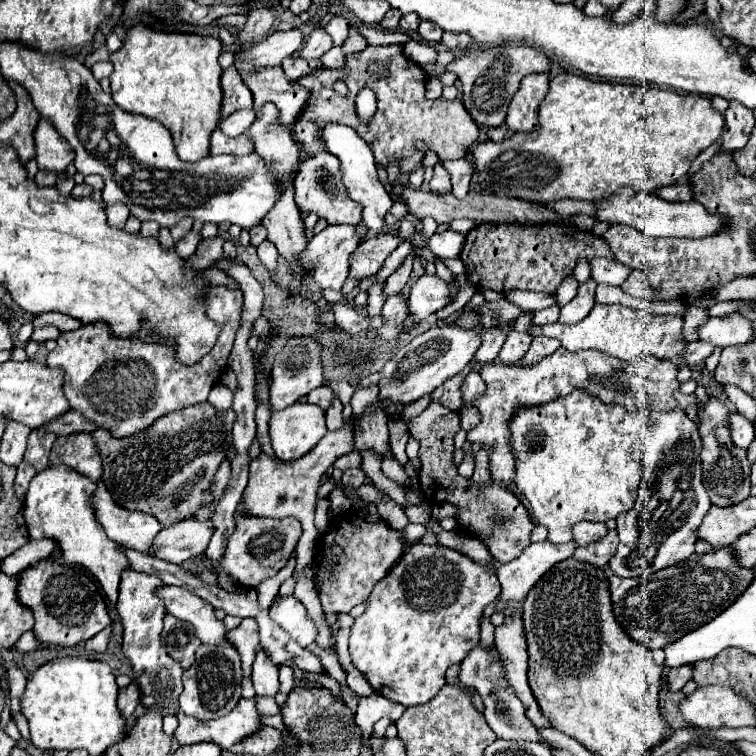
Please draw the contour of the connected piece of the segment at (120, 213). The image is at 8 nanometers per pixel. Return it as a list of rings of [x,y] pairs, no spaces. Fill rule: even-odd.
[[[108,204],[106,214],[108,214],[108,226],[118,228],[118,230],[122,230],[126,220],[130,218],[130,212],[128,212],[128,208],[124,208],[124,204],[116,204],[116,206]]]

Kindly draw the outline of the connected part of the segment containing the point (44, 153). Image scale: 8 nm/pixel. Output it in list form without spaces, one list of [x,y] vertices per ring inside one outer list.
[[[40,120],[40,126],[34,132],[36,140],[36,162],[40,170],[54,172],[54,174],[64,174],[68,164],[74,162],[74,152],[72,146],[48,124],[46,120]]]

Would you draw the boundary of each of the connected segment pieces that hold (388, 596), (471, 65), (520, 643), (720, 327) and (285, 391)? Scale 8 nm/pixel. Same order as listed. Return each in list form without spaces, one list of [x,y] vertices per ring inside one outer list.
[[[414,544],[394,564],[366,600],[366,610],[350,628],[350,656],[354,666],[364,674],[370,686],[406,708],[426,704],[446,684],[444,672],[452,664],[460,664],[468,652],[480,642],[480,618],[484,608],[500,594],[500,582],[492,564],[478,564],[454,548],[442,544]]]
[[[494,46],[488,50],[470,50],[446,66],[462,82],[462,102],[476,124],[502,126],[512,96],[516,94],[520,80],[532,72],[548,72],[548,58],[532,46]]]
[[[514,614],[512,622],[498,626],[494,634],[496,634],[496,648],[506,672],[506,680],[514,688],[514,694],[522,700],[528,720],[536,728],[550,726],[544,714],[540,712],[532,696],[532,690],[528,686],[528,648],[526,648],[522,618]]]
[[[732,312],[722,318],[708,318],[704,324],[696,328],[696,332],[700,342],[708,342],[720,348],[752,340],[750,320],[744,320],[738,312]]]
[[[290,336],[286,346],[274,356],[272,364],[272,382],[270,382],[270,402],[272,410],[282,410],[298,402],[310,390],[324,384],[324,366],[322,366],[322,344],[316,336]]]

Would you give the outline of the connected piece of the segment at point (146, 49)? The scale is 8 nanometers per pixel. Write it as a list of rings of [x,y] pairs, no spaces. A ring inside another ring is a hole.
[[[134,24],[126,30],[126,38],[120,50],[110,54],[110,62],[114,66],[110,74],[112,98],[114,102],[134,114],[146,114],[148,118],[156,118],[162,122],[174,136],[176,152],[186,162],[196,162],[208,156],[208,140],[210,134],[216,130],[218,110],[220,110],[220,74],[222,68],[218,64],[220,56],[220,40],[214,36],[202,34],[188,34],[188,32],[164,32],[154,30],[148,24]]]

